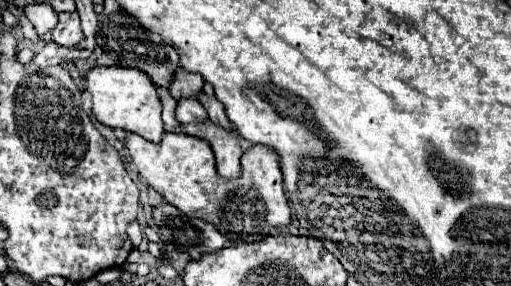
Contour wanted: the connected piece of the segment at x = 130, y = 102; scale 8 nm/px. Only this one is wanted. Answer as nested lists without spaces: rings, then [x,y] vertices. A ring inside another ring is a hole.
[[[94,67],[86,75],[86,87],[92,95],[92,111],[100,123],[138,133],[152,143],[160,141],[164,133],[160,119],[162,103],[158,97],[158,85],[154,85],[146,73],[132,67]]]

